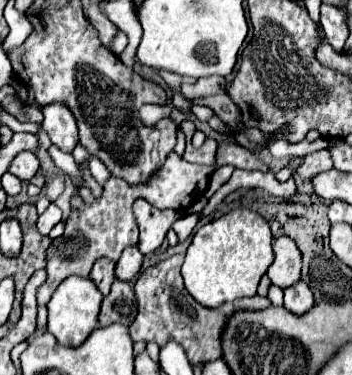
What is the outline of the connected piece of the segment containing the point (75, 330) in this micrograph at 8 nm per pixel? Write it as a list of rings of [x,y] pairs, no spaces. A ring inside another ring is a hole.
[[[68,277],[58,285],[50,303],[48,303],[48,331],[66,347],[78,347],[98,325],[102,293],[90,279]]]

